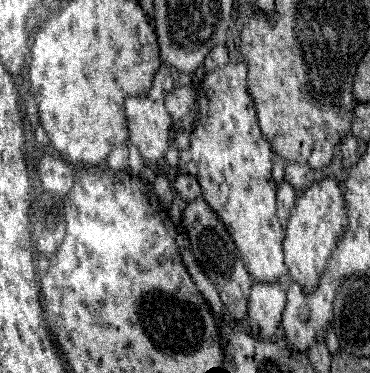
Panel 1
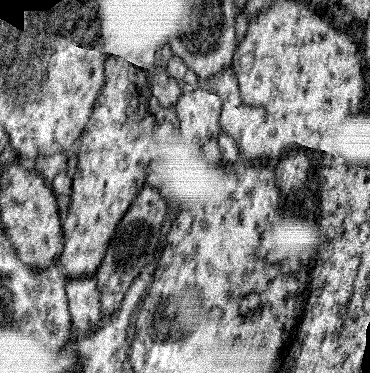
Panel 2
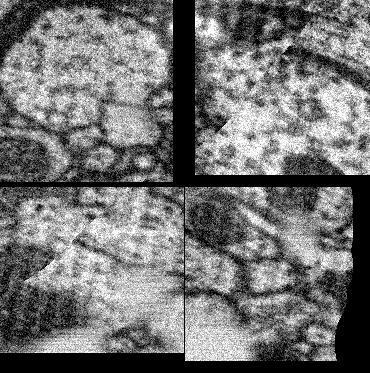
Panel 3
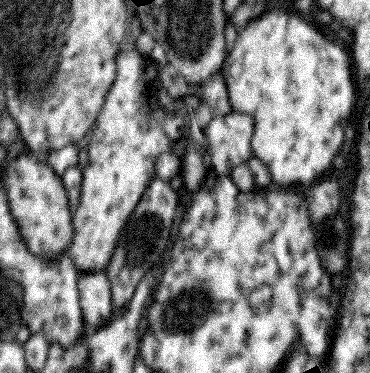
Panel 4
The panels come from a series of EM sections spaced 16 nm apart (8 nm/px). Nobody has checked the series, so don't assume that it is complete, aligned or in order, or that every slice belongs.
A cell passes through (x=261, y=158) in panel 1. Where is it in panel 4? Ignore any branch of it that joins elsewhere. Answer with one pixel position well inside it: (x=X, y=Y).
(x=127, y=137)

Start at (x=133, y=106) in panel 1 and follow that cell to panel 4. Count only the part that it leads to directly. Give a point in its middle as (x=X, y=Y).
(x=228, y=136)

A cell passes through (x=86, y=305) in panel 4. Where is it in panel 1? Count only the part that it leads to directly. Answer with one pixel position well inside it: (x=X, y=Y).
(x=267, y=302)

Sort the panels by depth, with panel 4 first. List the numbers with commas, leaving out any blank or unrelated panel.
4, 2, 3, 1

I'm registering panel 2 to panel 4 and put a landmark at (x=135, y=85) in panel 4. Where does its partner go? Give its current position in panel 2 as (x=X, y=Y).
(x=124, y=92)

